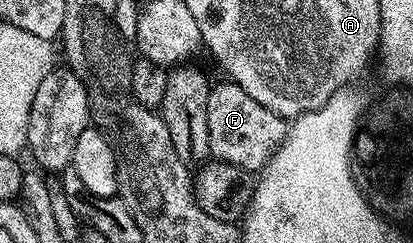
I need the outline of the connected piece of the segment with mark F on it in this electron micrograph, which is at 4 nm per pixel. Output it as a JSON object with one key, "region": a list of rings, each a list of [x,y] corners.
{"region":[[[223,80],[223,85],[215,84],[208,95],[208,139],[210,140],[210,157],[223,161],[225,165],[234,165],[243,171],[261,171],[270,162],[270,157],[282,145],[286,138],[287,122],[268,107],[256,103],[252,95],[248,95],[233,81]]]}

